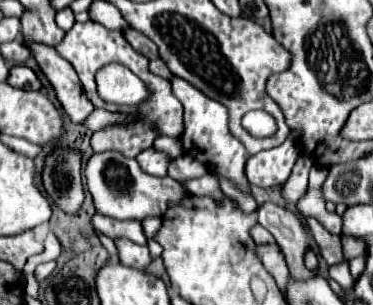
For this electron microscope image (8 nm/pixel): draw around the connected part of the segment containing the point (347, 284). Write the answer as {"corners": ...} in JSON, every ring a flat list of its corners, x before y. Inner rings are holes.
{"corners":[[347,261,338,265,330,266,329,277,335,280,343,289,350,289,355,283,355,280,350,274]]}

